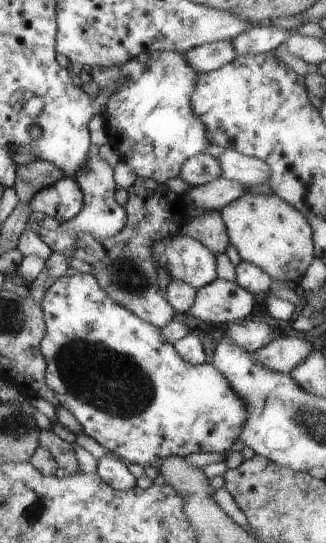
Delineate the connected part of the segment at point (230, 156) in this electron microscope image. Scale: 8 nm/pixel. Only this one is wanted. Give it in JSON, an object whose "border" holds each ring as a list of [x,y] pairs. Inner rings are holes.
{"border":[[[225,149],[218,158],[221,168],[220,177],[239,182],[241,185],[253,187],[254,185],[264,185],[268,182],[269,168],[263,160],[243,155],[232,149]]]}

